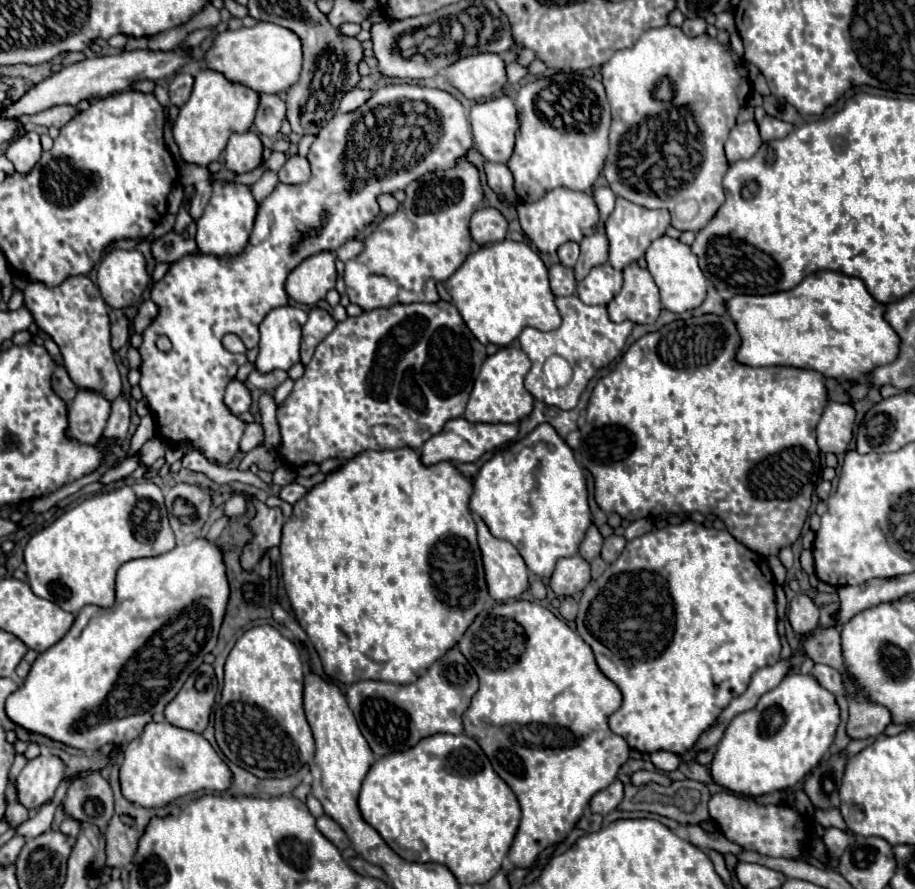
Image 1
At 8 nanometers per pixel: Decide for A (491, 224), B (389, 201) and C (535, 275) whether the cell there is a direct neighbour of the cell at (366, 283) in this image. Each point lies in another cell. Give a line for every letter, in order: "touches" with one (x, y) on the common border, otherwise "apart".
A: touches (468, 225)
B: touches (395, 211)
C: touches (458, 268)

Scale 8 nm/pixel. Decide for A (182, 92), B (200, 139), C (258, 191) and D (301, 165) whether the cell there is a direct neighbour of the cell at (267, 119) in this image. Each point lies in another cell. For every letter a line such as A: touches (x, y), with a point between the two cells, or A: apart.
A: apart
B: touches (255, 111)
C: apart
D: apart

